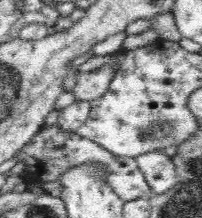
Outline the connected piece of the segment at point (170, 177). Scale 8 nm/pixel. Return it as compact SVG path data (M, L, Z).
M152 151L135 160L153 195L165 194L179 183L175 164L165 152Z

